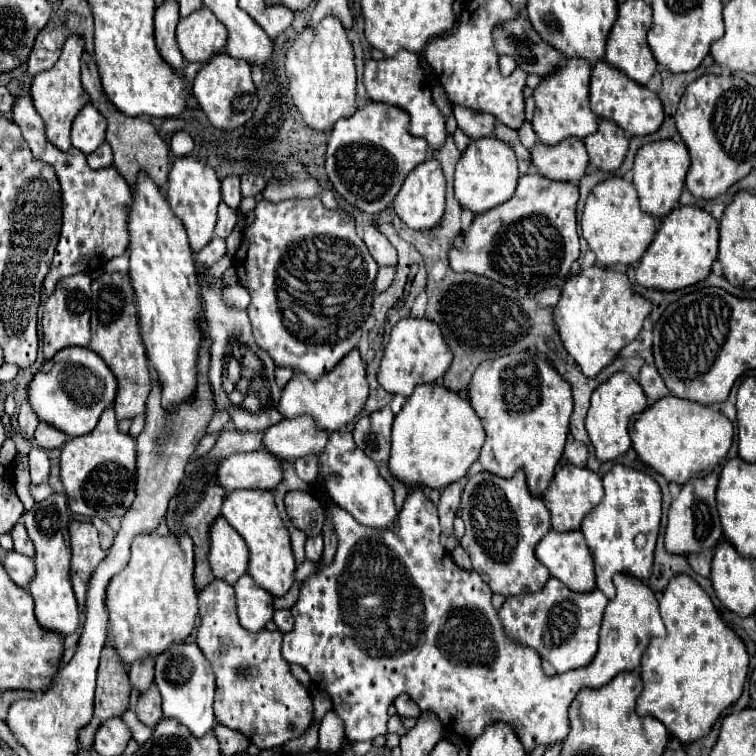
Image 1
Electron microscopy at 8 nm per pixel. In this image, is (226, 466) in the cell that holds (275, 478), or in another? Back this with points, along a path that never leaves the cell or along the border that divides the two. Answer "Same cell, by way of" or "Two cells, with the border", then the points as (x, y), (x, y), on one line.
Same cell, by way of (265, 467)

